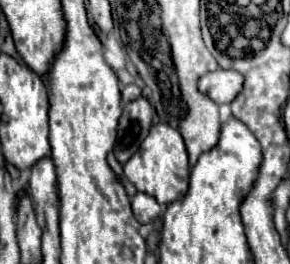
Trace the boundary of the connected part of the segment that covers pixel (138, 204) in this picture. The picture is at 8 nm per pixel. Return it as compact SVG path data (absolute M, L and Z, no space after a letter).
M135 193L135 197L131 199L131 207L133 207L133 215L139 223L149 223L157 215L161 215L159 203L147 193Z

